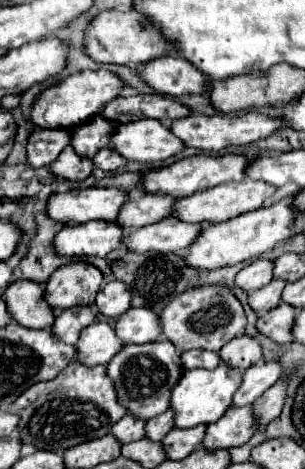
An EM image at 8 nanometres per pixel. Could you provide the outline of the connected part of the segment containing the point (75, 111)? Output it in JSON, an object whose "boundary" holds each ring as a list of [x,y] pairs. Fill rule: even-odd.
{"boundary":[[[106,69],[98,71],[80,71],[64,77],[60,83],[44,89],[32,103],[30,121],[40,129],[66,129],[84,123],[86,119],[100,113],[100,109],[118,95],[122,89],[122,81]]]}

